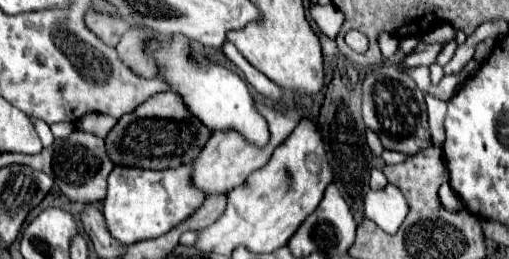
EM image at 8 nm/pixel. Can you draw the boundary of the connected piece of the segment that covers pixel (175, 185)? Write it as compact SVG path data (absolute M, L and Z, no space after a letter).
M191 165L175 169L139 169L139 167L115 167L109 175L109 191L105 197L105 221L109 233L125 243L137 243L165 235L187 217L191 217L205 201L205 195L193 187Z

